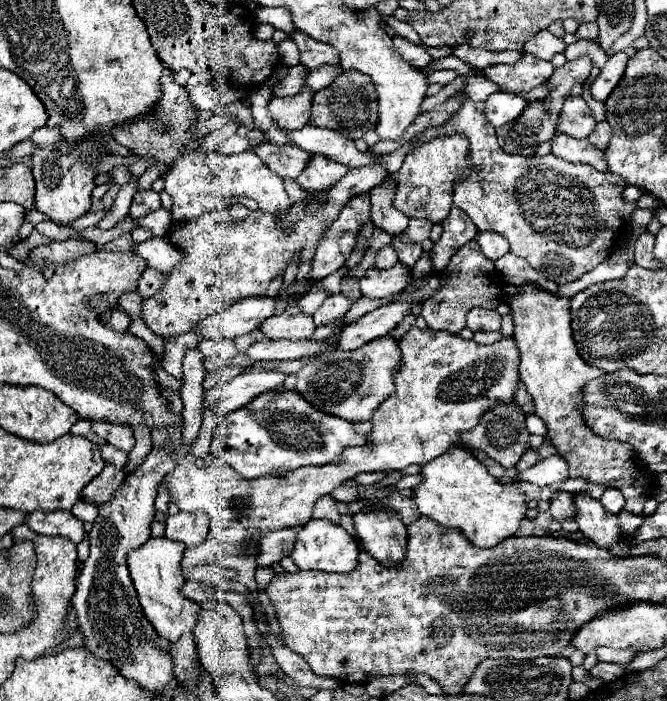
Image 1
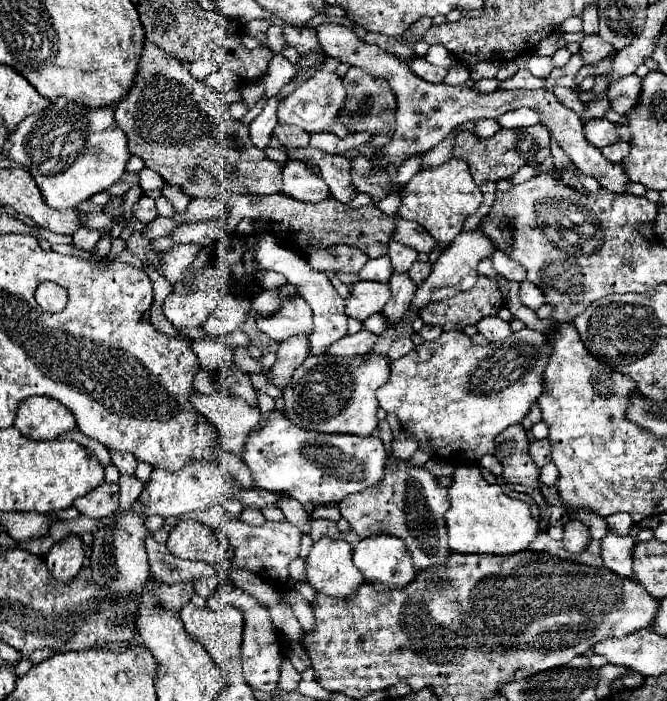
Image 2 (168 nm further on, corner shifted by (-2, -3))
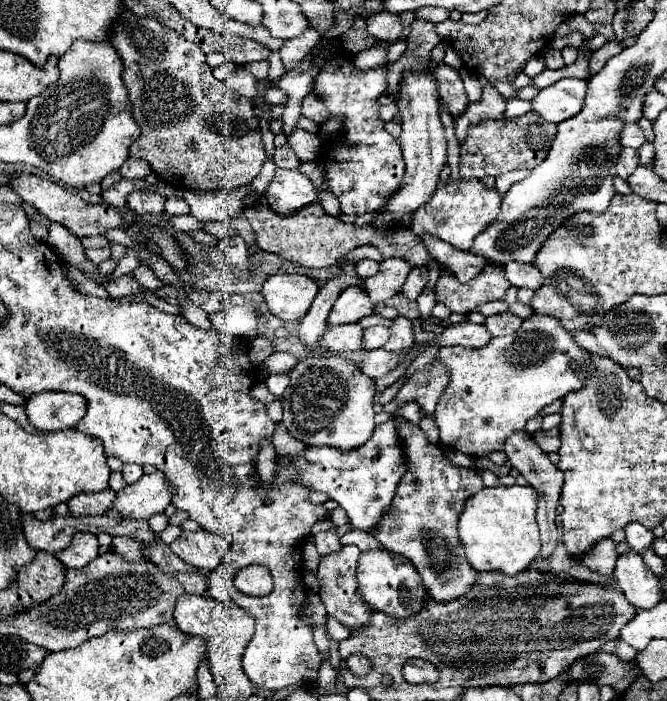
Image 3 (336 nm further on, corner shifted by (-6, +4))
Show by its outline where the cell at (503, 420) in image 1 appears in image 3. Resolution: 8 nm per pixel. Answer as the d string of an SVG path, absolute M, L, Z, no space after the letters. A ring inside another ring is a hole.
M514 431L514 435L510 435L504 443L504 451L508 455L508 461L514 469L520 471L520 475L528 481L528 485L532 485L538 491L538 511L536 511L536 521L538 521L538 529L540 529L540 537L542 537L542 557L548 557L558 541L558 529L554 523L556 517L556 507L560 501L560 491L562 491L562 473L560 469L548 459L548 453L544 453L536 441L532 439L532 435L528 431Z

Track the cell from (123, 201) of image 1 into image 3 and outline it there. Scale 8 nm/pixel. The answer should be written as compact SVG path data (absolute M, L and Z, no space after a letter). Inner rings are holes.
M102 247L102 249L86 249L86 257L92 261L92 263L102 263L110 257L110 249L108 247Z

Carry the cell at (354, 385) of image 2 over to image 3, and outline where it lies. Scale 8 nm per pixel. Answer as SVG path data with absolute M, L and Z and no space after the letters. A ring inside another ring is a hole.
M322 355L322 357L308 357L302 359L292 371L290 371L290 385L282 397L284 405L284 425L292 437L306 445L330 445L338 447L342 451L354 449L364 445L372 431L374 431L374 395L376 395L376 381L362 373L362 369L338 355Z

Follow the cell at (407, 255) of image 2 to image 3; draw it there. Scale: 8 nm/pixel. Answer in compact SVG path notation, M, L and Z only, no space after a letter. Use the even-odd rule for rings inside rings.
M398 257L384 259L380 263L380 271L374 277L366 279L362 287L368 291L372 303L380 307L384 305L386 299L400 293L408 271L410 271L410 263L406 263L406 259L398 259Z

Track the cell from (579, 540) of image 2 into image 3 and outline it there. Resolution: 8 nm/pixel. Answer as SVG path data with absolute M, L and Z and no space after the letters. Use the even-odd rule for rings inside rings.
M600 539L600 543L596 543L592 547L592 551L586 551L586 555L582 555L582 563L588 565L592 571L600 571L604 575L610 575L616 563L616 549L612 539Z

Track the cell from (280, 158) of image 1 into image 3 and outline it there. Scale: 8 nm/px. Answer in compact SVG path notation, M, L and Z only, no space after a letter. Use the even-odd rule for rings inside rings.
M128 9L114 27L112 45L122 57L122 81L128 89L134 121L142 129L140 137L130 147L132 157L146 159L152 171L176 189L236 189L250 183L260 173L266 151L262 145L262 133L256 129L258 119L254 105L212 75L206 55L198 45L182 39L176 31L162 27L156 19L138 17Z

